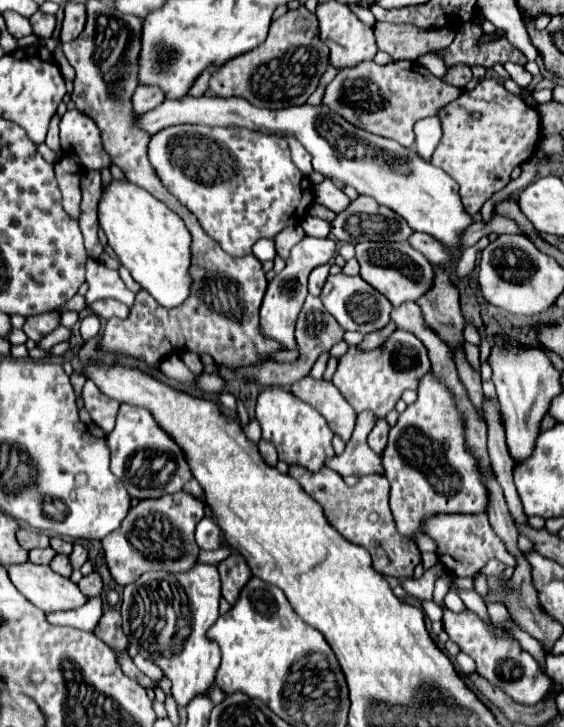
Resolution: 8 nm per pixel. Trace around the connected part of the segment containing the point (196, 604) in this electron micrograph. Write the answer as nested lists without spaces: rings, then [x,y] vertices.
[[[194,565],[186,573],[166,573],[166,571],[150,571],[144,573],[138,581],[124,587],[122,593],[122,629],[128,637],[128,641],[138,649],[138,653],[152,663],[156,663],[164,675],[172,683],[172,695],[176,699],[178,709],[186,707],[196,695],[208,693],[208,689],[214,685],[216,669],[220,665],[220,649],[216,643],[212,643],[206,637],[206,631],[216,623],[218,619],[218,601],[220,601],[220,575],[214,565]]]

